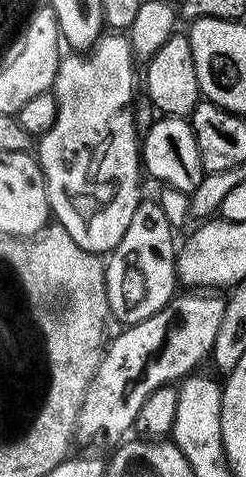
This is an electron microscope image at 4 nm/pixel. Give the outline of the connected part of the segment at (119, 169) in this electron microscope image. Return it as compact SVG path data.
M106 32L102 37L85 52L70 52L59 61L58 74L54 77L54 85L52 93L58 102L58 111L56 112L56 124L52 124L52 128L48 128L46 134L41 135L36 142L36 157L38 164L42 168L42 175L46 181L46 195L50 201L50 212L53 221L65 228L68 236L72 236L72 240L76 240L76 244L80 244L80 248L84 248L88 252L99 256L109 255L110 251L116 248L116 244L120 244L120 240L124 240L124 232L128 232L128 223L131 222L133 214L136 212L139 202L143 201L142 194L142 178L143 171L140 169L140 128L134 122L134 89L139 89L140 74L134 71L136 59L134 50L130 46L129 37L122 32Z

